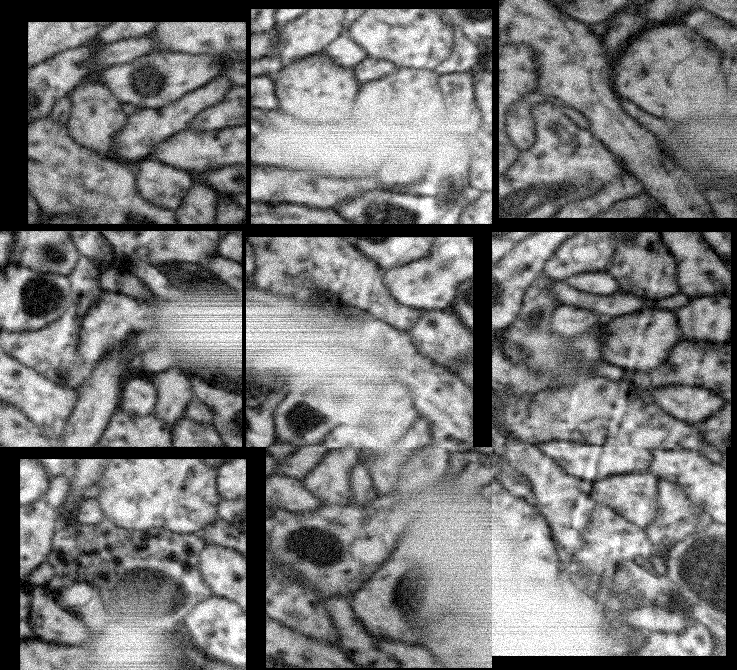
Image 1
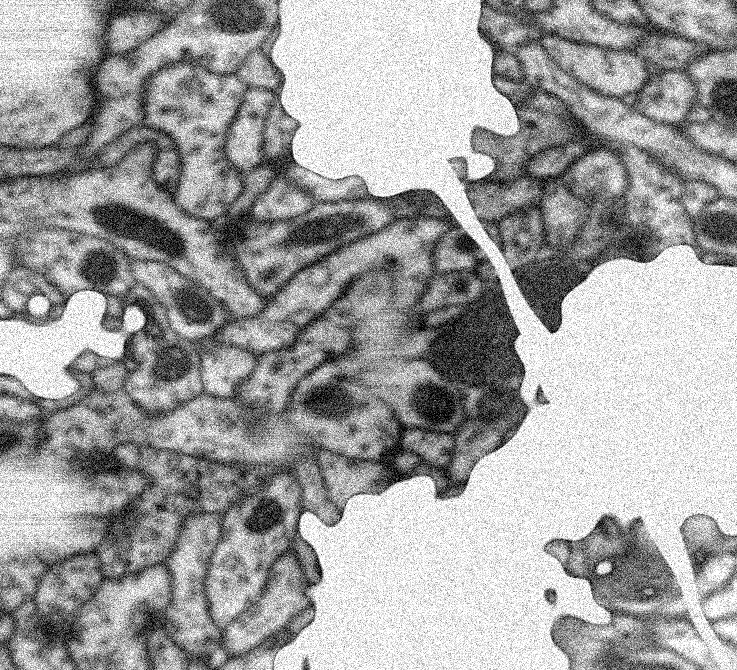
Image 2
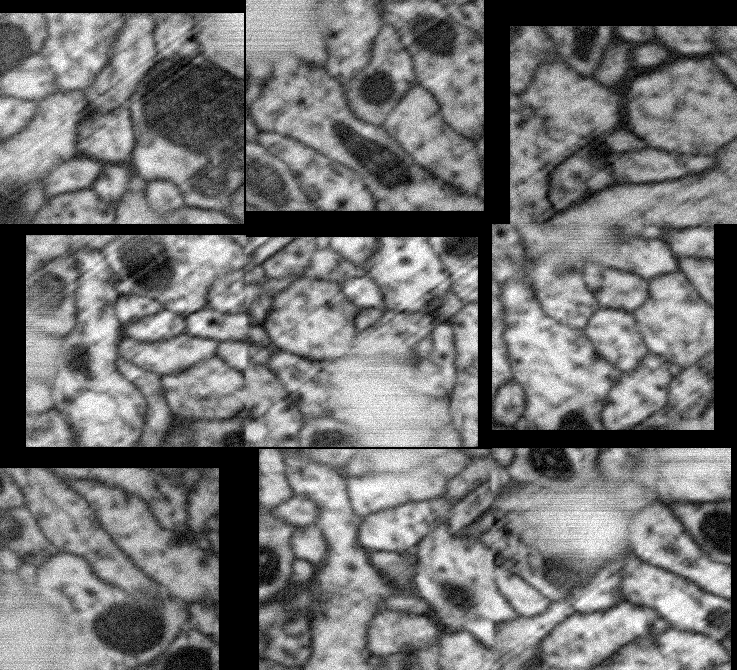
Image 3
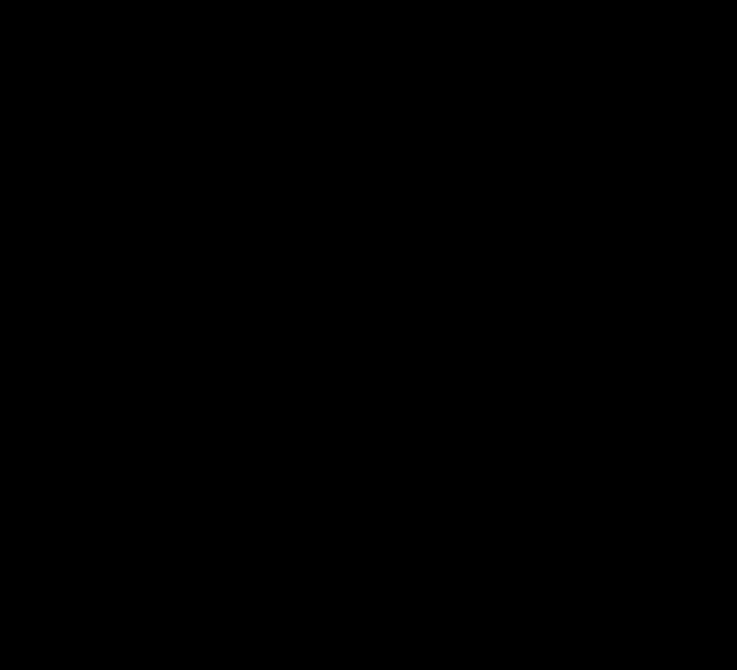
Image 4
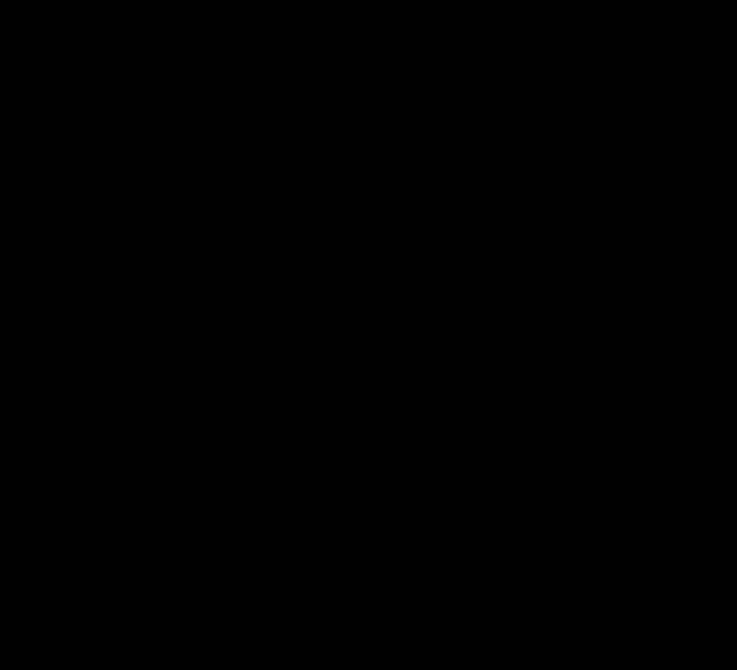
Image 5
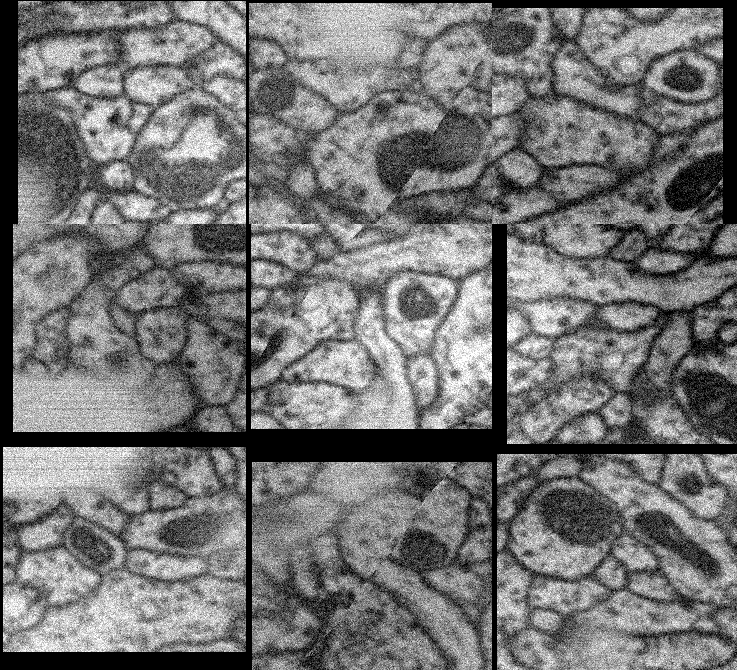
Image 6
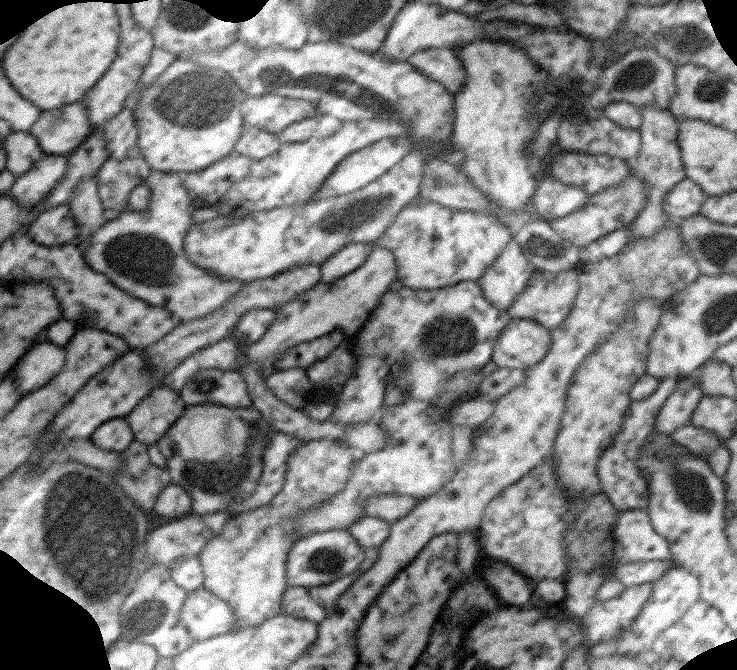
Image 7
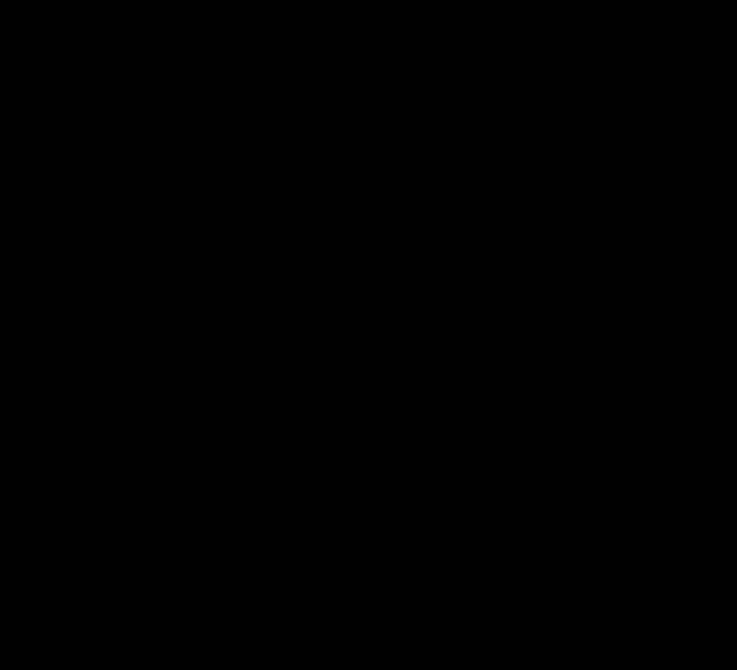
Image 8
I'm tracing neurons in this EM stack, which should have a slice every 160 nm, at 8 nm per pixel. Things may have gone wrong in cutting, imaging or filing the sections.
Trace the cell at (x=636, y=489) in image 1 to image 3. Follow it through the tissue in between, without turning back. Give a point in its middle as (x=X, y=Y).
(x=615, y=290)

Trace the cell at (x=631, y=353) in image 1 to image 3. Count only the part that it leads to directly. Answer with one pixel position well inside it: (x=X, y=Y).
(x=164, y=357)

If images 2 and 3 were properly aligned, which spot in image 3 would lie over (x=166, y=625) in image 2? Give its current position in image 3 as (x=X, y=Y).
(x=520, y=370)

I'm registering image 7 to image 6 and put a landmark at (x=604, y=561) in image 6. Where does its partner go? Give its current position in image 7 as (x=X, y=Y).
(x=243, y=129)

